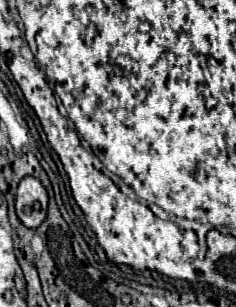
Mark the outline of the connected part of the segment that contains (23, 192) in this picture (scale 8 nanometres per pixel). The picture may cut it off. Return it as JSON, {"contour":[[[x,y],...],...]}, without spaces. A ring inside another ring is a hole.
{"contour":[[[25,177],[17,189],[17,217],[27,229],[37,229],[47,215],[47,189],[35,177]]]}

